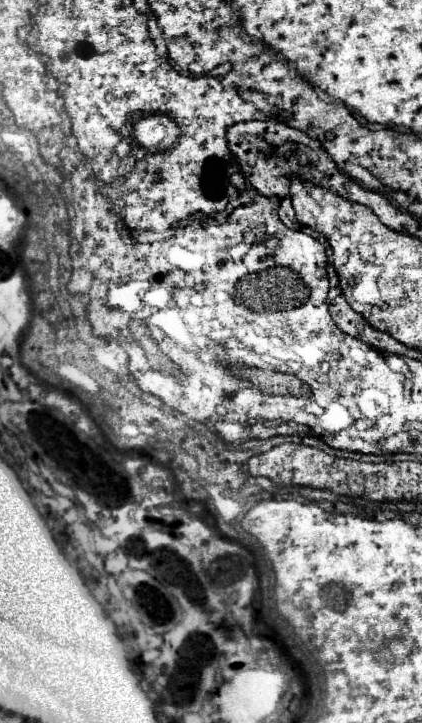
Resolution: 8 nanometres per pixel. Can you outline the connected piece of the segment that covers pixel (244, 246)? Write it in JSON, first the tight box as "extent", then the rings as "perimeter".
{"extent":[229,231,255,263],"perimeter":[[[248,231],[248,238],[244,239],[244,242],[229,249],[229,255],[236,263],[239,263],[245,254],[250,250],[255,242],[255,236],[252,231]]]}

